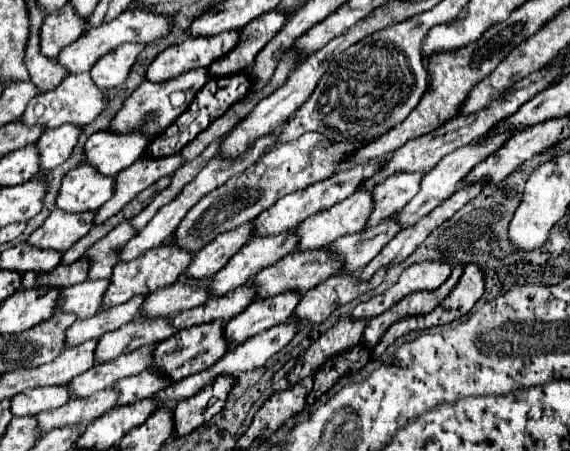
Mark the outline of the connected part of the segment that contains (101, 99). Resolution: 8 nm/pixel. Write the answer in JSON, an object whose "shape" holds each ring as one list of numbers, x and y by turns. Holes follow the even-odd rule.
{"shape":[[82,72,78,76,66,76,66,80,62,80,60,86,56,86,54,90,36,96,30,100,24,116,20,116,22,124,42,124,46,128,58,128,62,124,78,124,78,126,86,126,90,124,102,110,106,108,106,94,92,82,88,72],[42,104,44,106,44,114,36,114,34,106]]}

